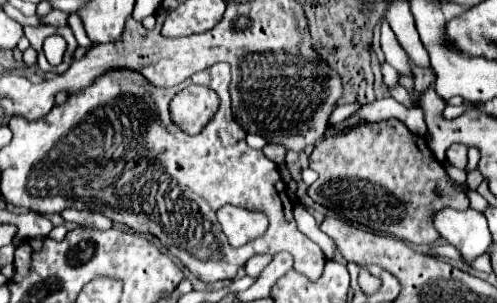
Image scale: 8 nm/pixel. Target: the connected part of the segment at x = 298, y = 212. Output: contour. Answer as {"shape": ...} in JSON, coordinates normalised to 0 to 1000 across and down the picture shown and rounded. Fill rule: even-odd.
{"shape":[[[606,670],[594,677],[590,703],[594,703],[594,729],[598,729],[602,762],[614,769],[626,795],[634,795],[634,802],[654,828],[654,842],[666,855],[666,848],[674,842],[674,828],[678,828],[678,809],[670,809],[666,782],[658,782],[658,769],[650,769],[650,762],[642,756],[642,743],[634,736],[634,723],[614,696],[614,683],[610,683]]]}

